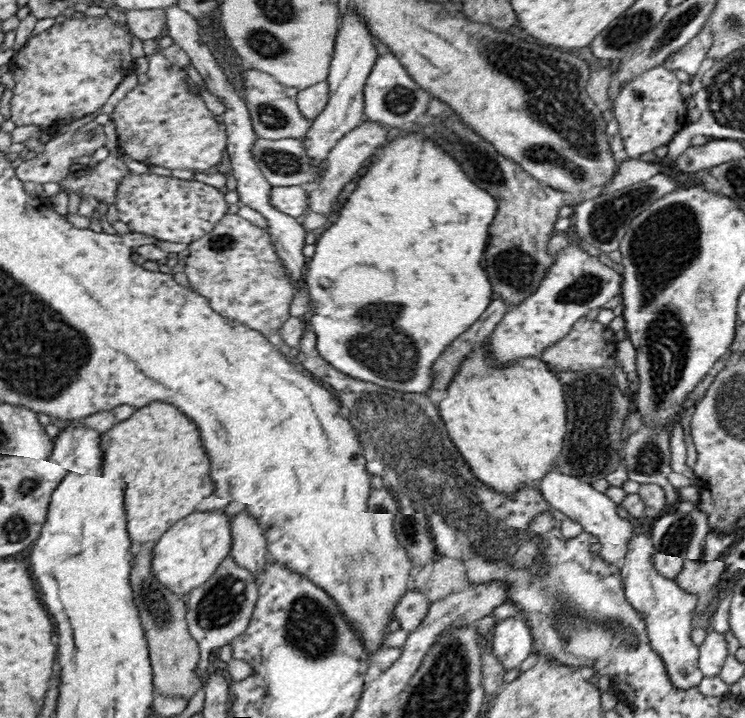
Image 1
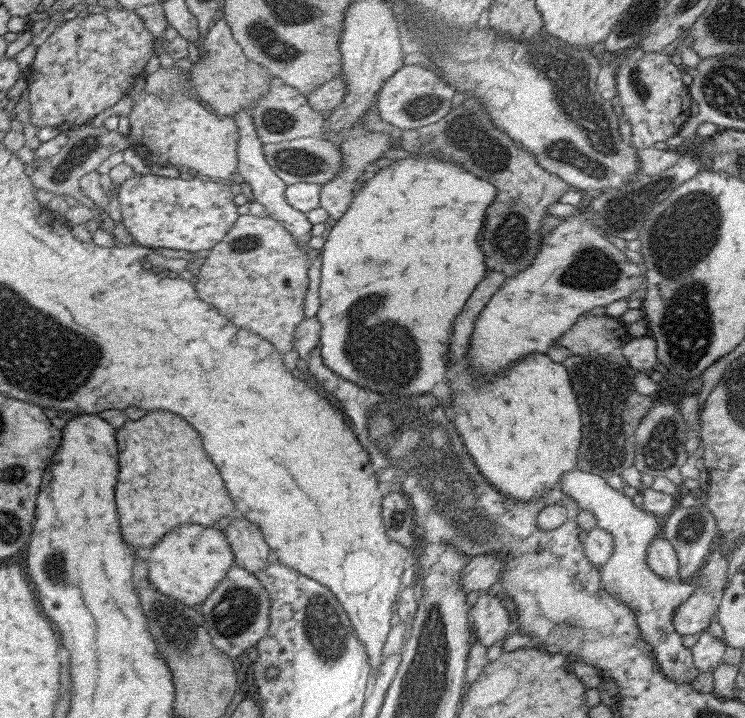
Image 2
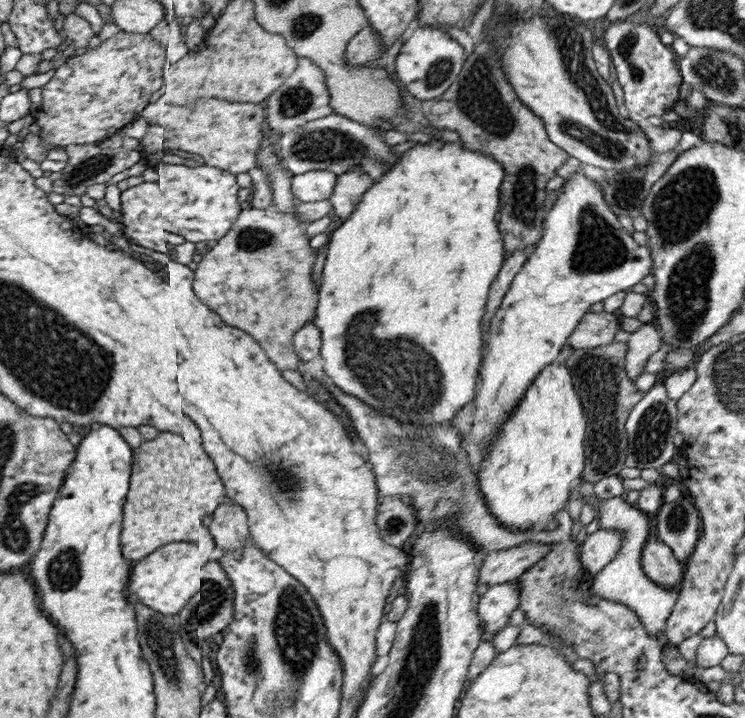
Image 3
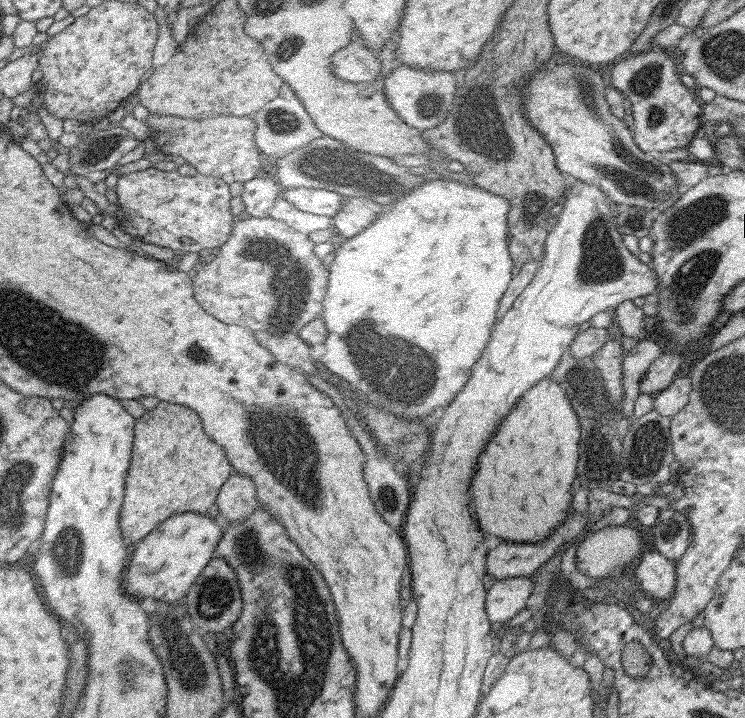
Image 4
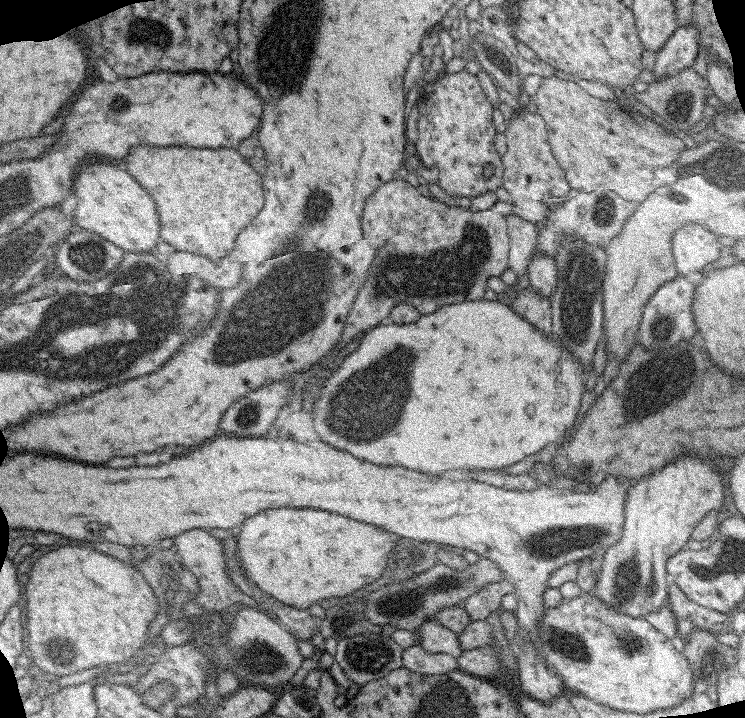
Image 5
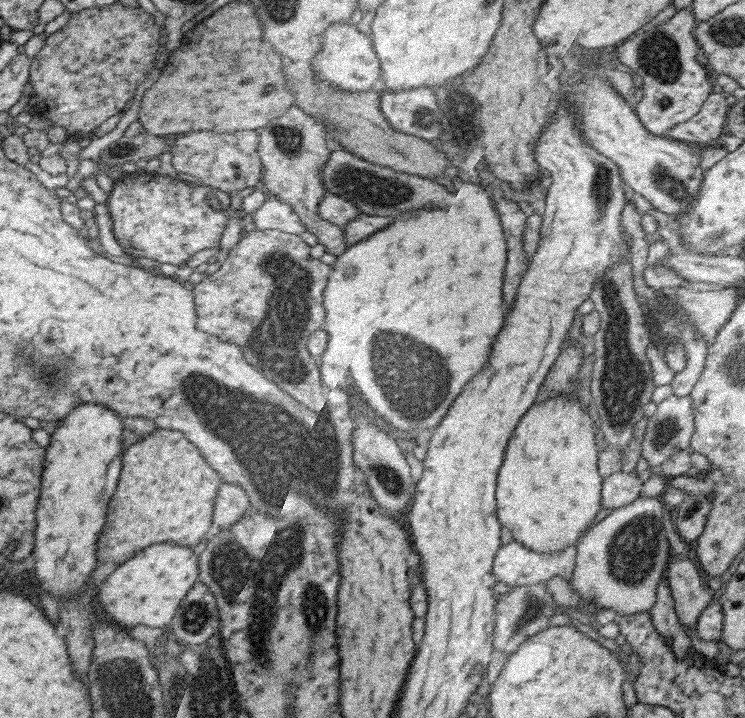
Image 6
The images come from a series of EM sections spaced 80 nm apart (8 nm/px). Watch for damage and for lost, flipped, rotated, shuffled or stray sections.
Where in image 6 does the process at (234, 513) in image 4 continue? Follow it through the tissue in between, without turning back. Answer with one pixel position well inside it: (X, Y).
(232, 502)

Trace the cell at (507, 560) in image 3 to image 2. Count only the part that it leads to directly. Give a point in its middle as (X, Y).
(481, 572)

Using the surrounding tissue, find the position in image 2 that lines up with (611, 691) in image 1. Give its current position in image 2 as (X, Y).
(594, 688)

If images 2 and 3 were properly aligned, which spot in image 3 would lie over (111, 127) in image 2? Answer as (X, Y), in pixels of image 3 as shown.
(117, 147)

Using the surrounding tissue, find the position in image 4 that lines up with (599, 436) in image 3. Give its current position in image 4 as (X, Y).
(589, 448)

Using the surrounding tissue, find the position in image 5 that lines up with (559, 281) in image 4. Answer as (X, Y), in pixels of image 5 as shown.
(507, 515)

